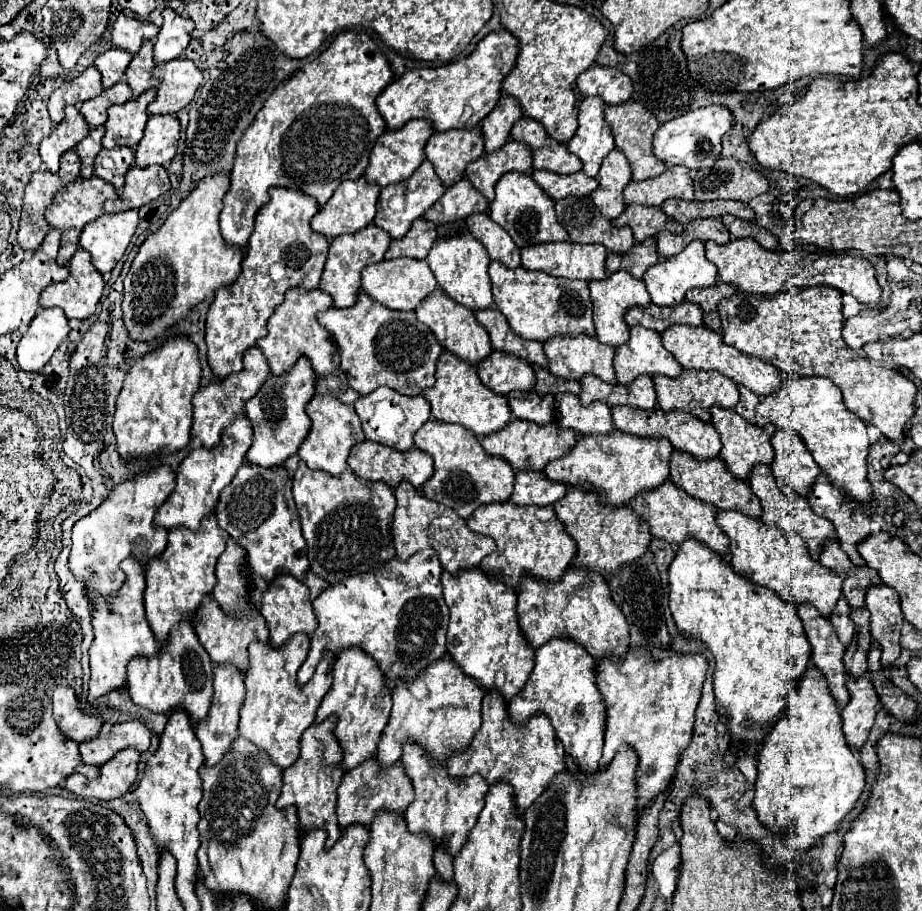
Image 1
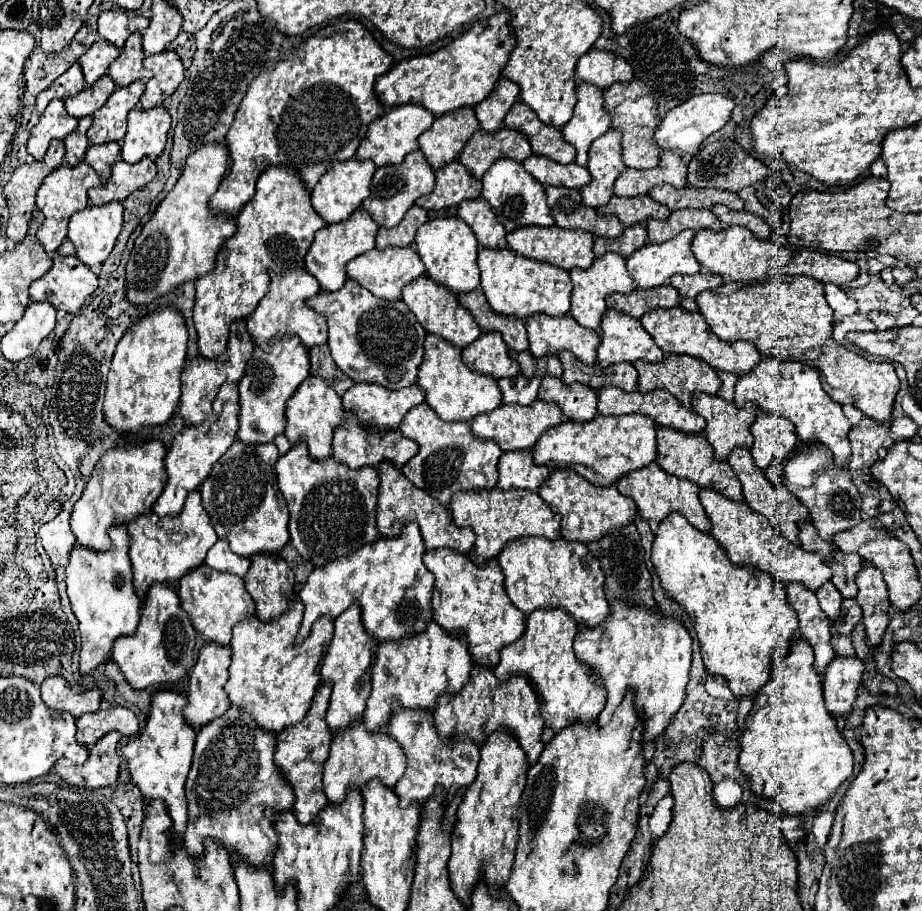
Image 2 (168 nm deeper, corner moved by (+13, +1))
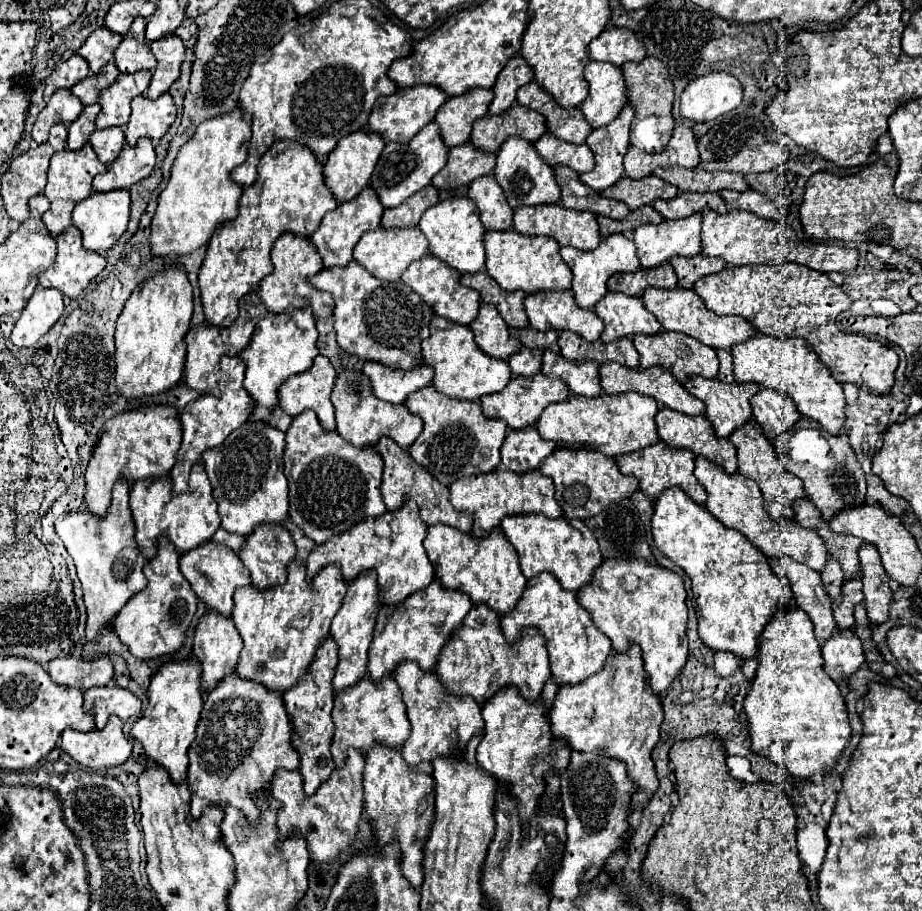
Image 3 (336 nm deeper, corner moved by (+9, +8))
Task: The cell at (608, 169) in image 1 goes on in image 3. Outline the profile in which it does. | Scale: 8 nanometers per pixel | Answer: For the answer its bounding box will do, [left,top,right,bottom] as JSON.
[580,105,634,191]

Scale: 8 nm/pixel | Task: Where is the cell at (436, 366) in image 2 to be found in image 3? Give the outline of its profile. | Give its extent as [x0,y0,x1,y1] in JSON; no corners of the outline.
[422,317,512,401]

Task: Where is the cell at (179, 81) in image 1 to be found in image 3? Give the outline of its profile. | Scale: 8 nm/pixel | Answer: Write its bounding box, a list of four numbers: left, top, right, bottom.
[146,35,186,99]

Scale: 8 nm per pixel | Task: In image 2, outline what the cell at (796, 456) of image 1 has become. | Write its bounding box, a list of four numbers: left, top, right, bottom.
[752,410,798,462]

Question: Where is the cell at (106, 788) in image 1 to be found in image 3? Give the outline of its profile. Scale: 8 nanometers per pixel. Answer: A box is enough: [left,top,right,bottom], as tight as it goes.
[60,717,132,771]

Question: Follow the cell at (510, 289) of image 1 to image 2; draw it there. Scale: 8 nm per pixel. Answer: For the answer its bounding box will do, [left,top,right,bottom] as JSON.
[478,248,572,320]

